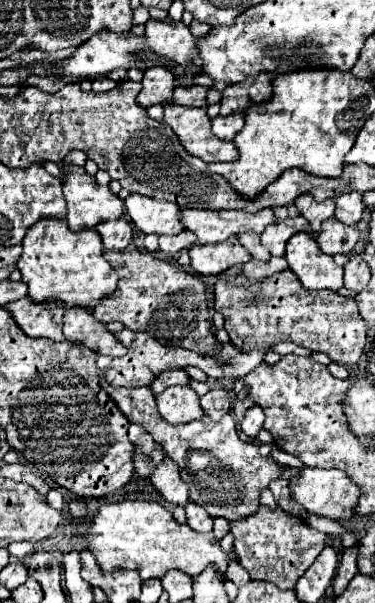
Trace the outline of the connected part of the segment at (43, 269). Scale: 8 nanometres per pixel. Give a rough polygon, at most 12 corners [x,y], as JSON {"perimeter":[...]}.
{"perimeter":[[42,219],[16,267],[34,303],[94,309],[118,287],[94,229]]}

